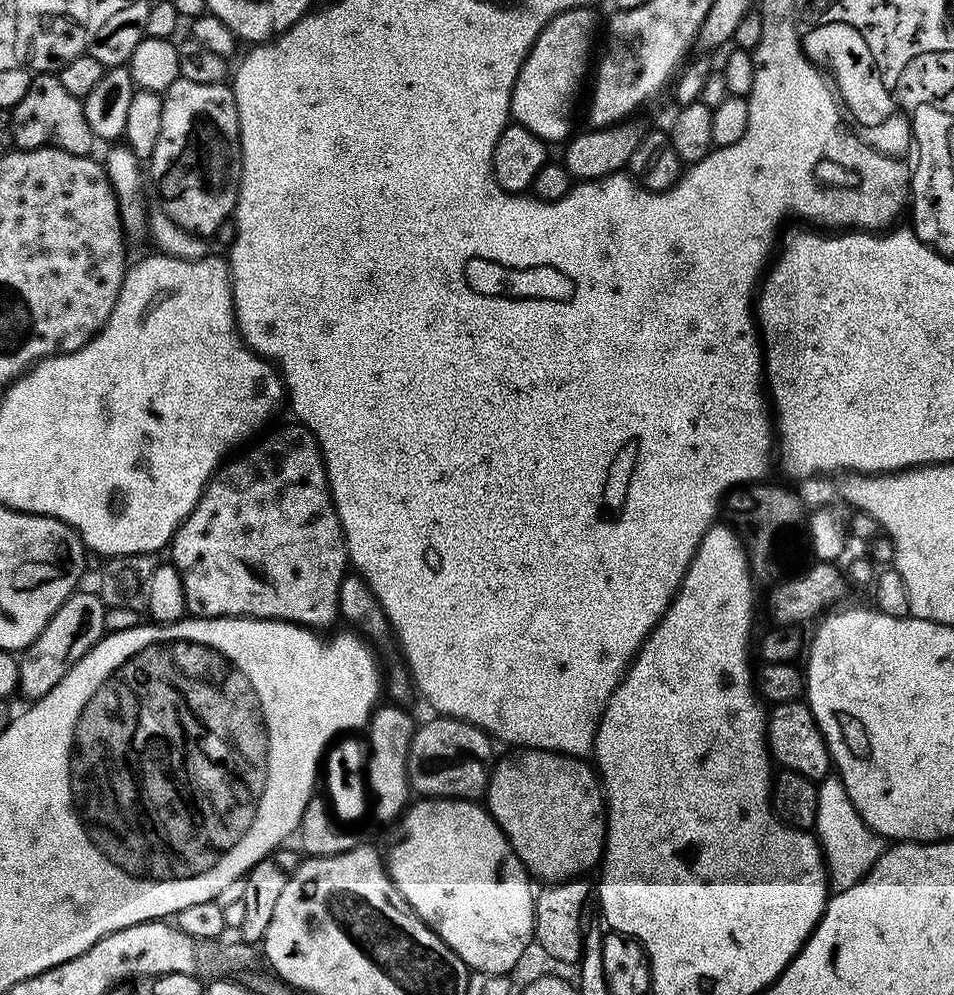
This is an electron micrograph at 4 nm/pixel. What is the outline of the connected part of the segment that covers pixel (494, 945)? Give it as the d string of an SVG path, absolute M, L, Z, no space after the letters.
M420 798L399 817L395 825L396 840L386 852L386 871L398 890L437 934L462 958L472 972L508 976L522 958L522 950L533 943L533 881L524 863L516 857L510 842L494 822L487 807L470 800Z

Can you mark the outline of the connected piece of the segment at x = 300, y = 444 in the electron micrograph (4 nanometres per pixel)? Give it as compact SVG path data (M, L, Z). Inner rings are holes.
M292 422L289 428L280 428L277 432L270 433L257 448L250 449L241 460L227 464L225 463L209 480L194 510L183 520L178 531L172 536L170 562L182 578L185 609L196 618L244 618L251 614L257 620L283 620L313 630L321 630L320 628L326 627L327 624L334 623L338 620L340 611L338 590L340 583L344 581L350 561L348 548L344 544L344 531L336 507L332 505L332 491L328 489L328 475L324 472L324 456L312 437L312 431L299 422Z

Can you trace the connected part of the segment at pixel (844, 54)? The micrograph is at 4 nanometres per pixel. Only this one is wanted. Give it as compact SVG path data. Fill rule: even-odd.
M835 26L813 32L812 36L808 37L807 50L816 61L832 64L839 80L840 102L851 109L863 114L877 114L904 101L904 92L896 84L888 84L886 79L882 78L878 62L870 66L868 50L862 38L852 28Z

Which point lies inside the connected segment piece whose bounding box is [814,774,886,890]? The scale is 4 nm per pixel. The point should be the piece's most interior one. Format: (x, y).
(850, 847)

